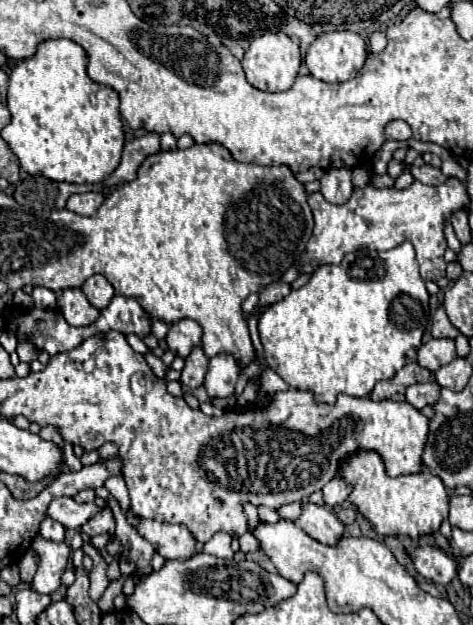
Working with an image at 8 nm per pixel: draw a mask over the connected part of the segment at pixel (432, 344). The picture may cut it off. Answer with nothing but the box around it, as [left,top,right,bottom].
[417,337,457,371]

